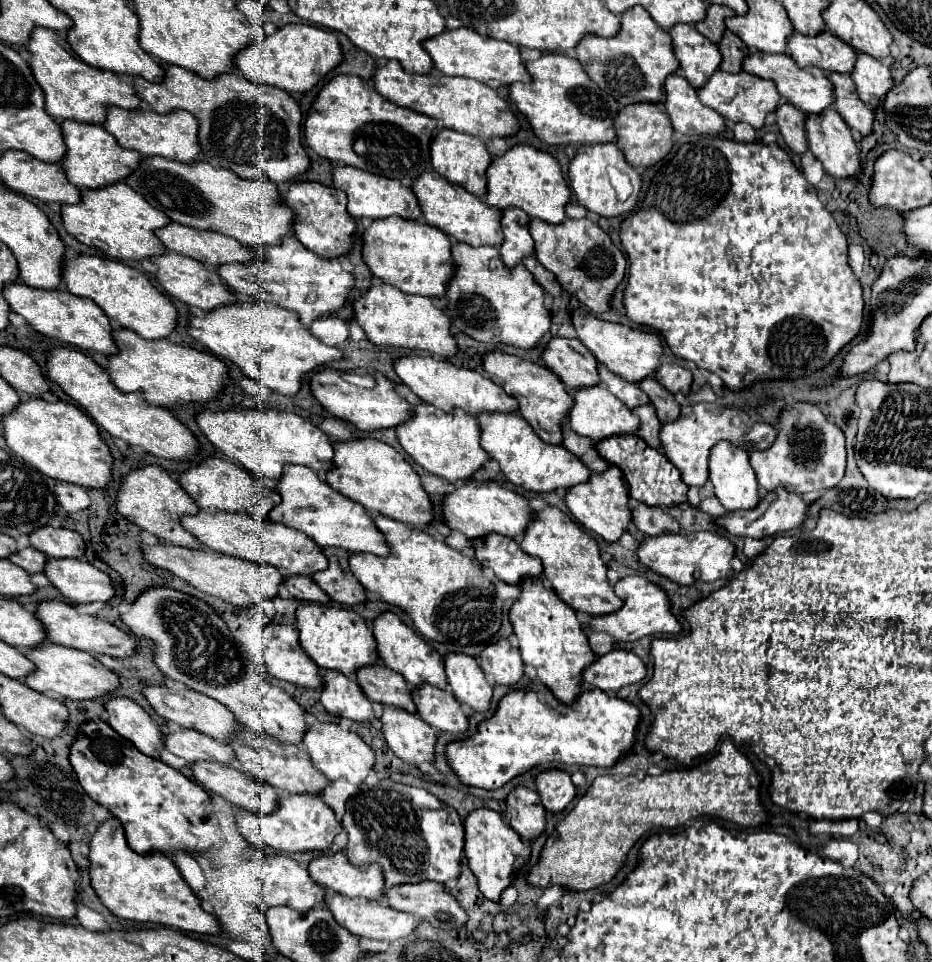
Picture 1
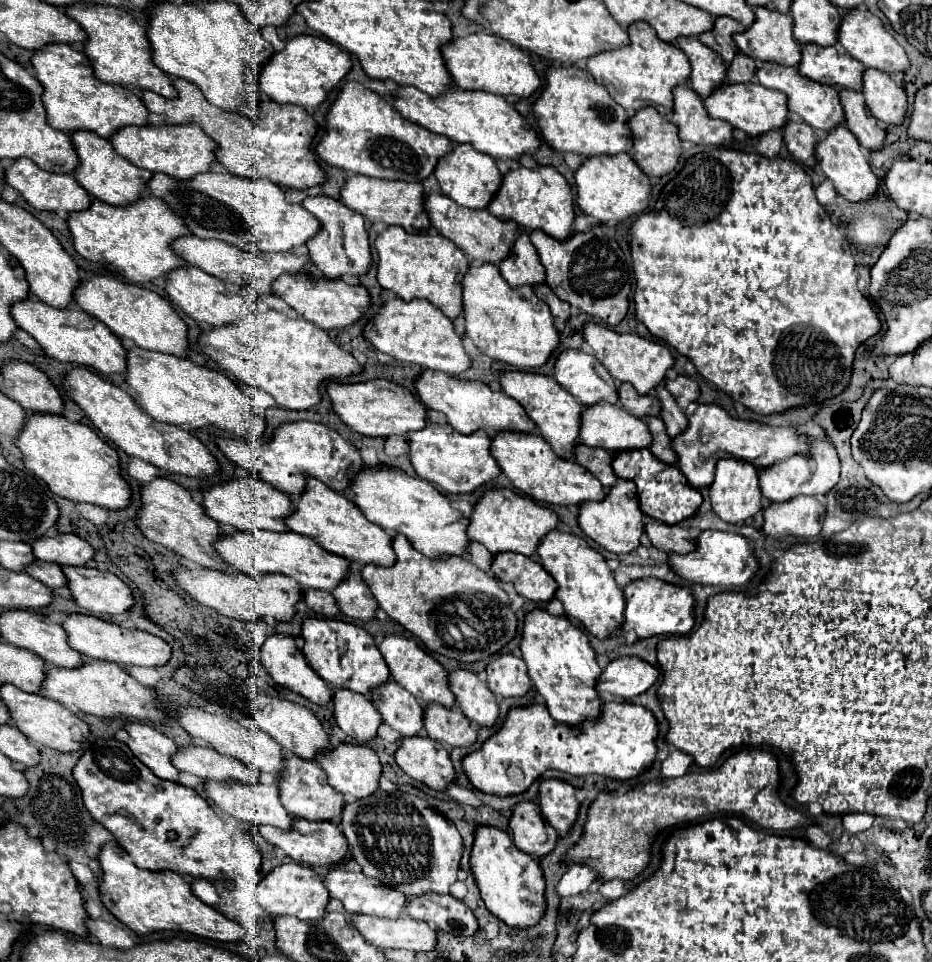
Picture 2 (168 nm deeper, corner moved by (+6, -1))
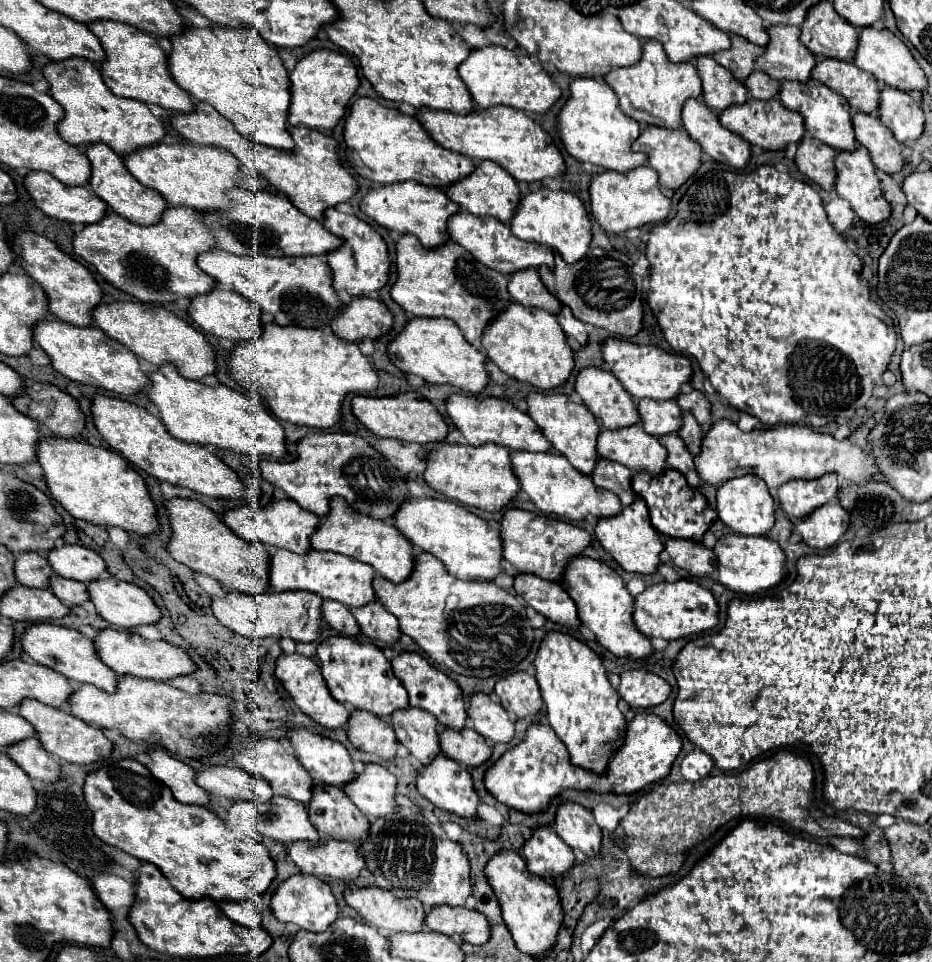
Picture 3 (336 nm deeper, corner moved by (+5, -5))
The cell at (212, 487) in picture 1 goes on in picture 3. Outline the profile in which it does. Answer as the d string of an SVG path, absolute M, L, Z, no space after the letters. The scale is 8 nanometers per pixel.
M279 500L265 506L265 510L253 510L253 508L235 508L225 514L225 524L241 538L247 538L251 542L261 542L269 548L285 548L295 554L305 554L311 550L311 534L321 524L321 520L311 514L309 510L303 510L293 500Z

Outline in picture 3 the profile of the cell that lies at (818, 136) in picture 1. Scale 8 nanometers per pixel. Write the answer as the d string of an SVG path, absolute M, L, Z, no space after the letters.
M859 146L855 152L839 152L835 158L837 166L837 180L835 180L835 192L851 204L855 214L867 222L867 224L881 224L891 216L891 204L885 200L881 192L881 182L875 174L875 166L871 162L869 152Z

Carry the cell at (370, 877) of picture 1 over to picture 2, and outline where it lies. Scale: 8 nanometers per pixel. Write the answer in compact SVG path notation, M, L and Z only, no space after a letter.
M330 868L330 872L324 878L324 886L328 888L332 898L338 898L344 904L344 910L350 914L362 912L380 918L398 918L402 916L402 908L406 904L406 896L402 896L402 892L388 888L372 876L364 876L362 872L350 872L346 868Z

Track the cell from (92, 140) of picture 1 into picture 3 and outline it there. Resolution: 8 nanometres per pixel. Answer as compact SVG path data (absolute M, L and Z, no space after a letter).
M91 144L87 146L87 158L93 166L89 186L113 212L141 226L151 226L161 220L167 202L157 192L151 192L151 188L139 184L139 180L135 180L135 176L131 176L131 172L125 168L125 162L119 154L115 154L107 144Z

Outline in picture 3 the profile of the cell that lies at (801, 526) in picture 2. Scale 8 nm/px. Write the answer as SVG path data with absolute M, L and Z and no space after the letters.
M833 502L819 508L815 516L807 516L807 520L795 520L793 530L803 536L803 542L807 546L825 550L831 548L845 534L849 524L849 512L841 504Z

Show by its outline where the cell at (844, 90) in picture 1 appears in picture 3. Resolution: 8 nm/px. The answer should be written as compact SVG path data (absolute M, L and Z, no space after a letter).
M863 112L853 114L855 138L869 150L873 164L885 174L895 174L905 166L903 146L891 136L891 130L881 124L875 116L865 116Z

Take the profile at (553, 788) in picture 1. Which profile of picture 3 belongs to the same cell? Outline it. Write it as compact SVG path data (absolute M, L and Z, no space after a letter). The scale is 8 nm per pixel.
M563 802L555 816L555 830L571 848L581 850L589 858L599 856L601 828L587 808L573 802Z

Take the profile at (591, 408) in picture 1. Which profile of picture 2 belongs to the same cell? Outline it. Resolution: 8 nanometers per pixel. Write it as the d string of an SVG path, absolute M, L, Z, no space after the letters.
M600 402L594 406L584 406L580 416L580 442L586 446L600 446L610 452L618 450L632 450L632 448L648 448L650 446L650 432L646 422L630 416L622 406Z

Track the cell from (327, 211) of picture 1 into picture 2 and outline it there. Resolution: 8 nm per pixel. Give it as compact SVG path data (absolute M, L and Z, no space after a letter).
M308 196L304 198L302 208L306 208L310 214L314 214L320 220L320 230L306 242L310 250L310 260L318 268L318 272L324 274L326 278L364 274L372 262L364 218L358 216L358 212L346 208L340 200L330 196Z

